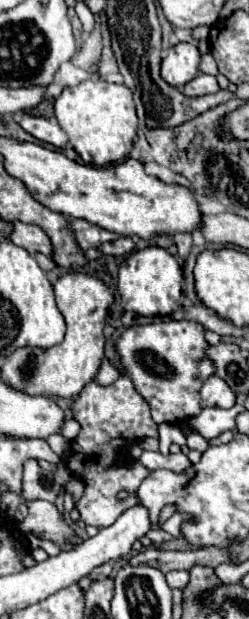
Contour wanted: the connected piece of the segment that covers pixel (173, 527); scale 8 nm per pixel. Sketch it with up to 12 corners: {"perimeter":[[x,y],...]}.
{"perimeter":[[174,514],[160,528],[180,538],[180,524],[188,520],[184,514]]}

